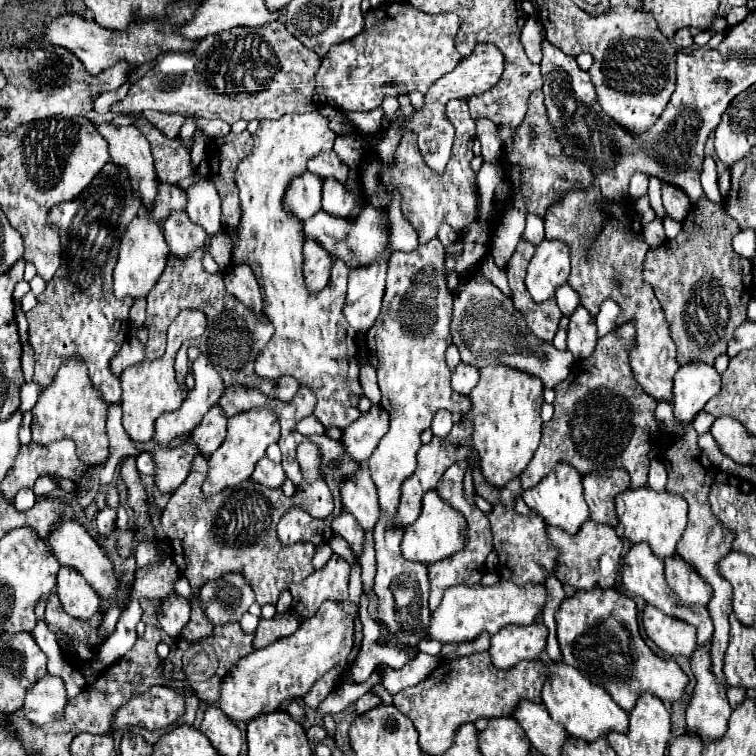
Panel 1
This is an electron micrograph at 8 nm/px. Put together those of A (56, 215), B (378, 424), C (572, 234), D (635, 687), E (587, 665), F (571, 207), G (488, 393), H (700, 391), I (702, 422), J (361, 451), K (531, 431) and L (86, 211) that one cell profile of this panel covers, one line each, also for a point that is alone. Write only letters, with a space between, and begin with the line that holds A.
A L
B J
C F
D E
G K
H
I

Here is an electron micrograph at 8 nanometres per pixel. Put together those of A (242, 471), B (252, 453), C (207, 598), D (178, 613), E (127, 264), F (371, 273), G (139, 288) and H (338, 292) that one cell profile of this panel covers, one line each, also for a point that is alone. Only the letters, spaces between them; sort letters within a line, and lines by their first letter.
A B
C
D
E G
F
H

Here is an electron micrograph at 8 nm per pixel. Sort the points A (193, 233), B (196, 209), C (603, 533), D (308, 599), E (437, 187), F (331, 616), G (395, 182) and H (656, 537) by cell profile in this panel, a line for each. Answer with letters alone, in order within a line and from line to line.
A
B
C
D
E G
F
H

